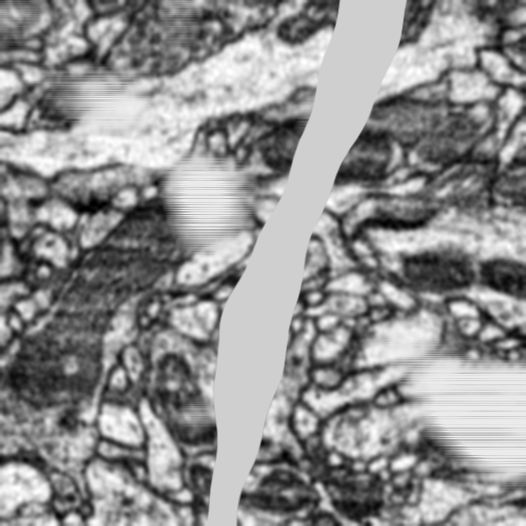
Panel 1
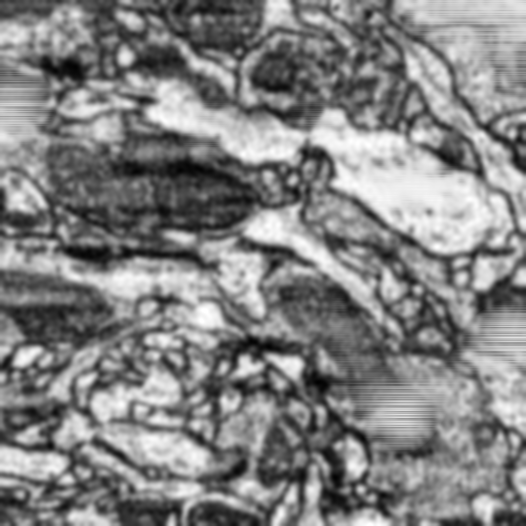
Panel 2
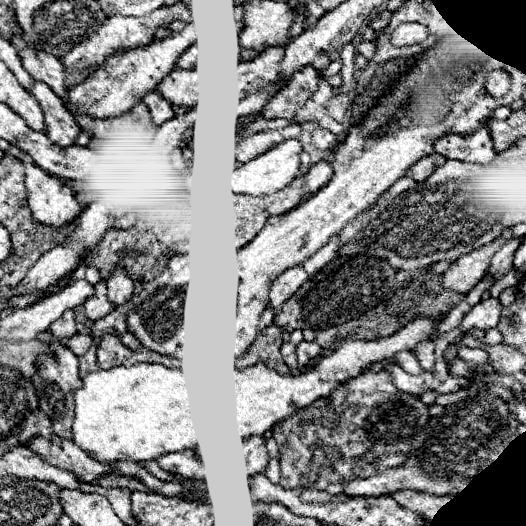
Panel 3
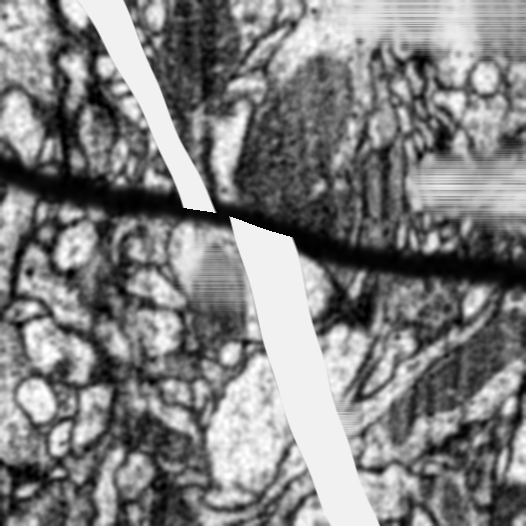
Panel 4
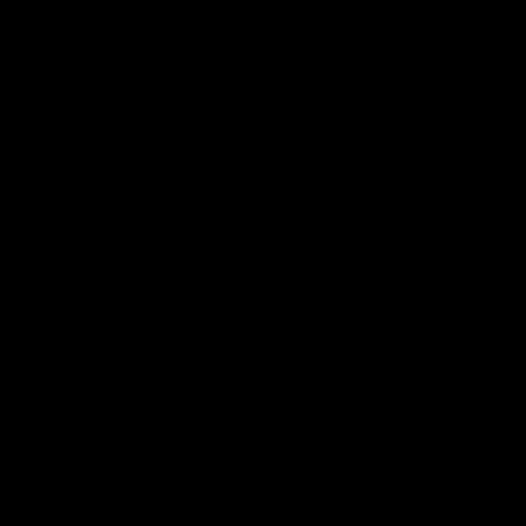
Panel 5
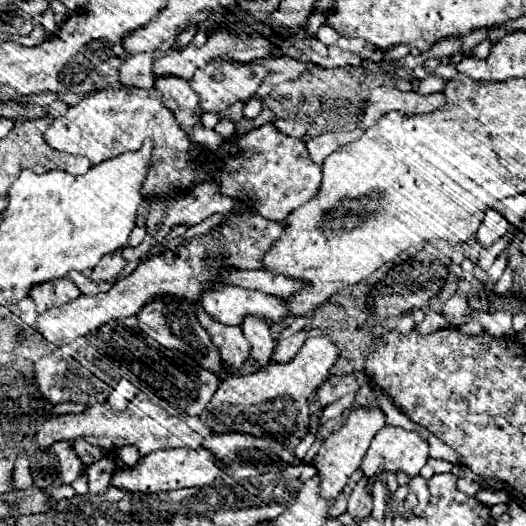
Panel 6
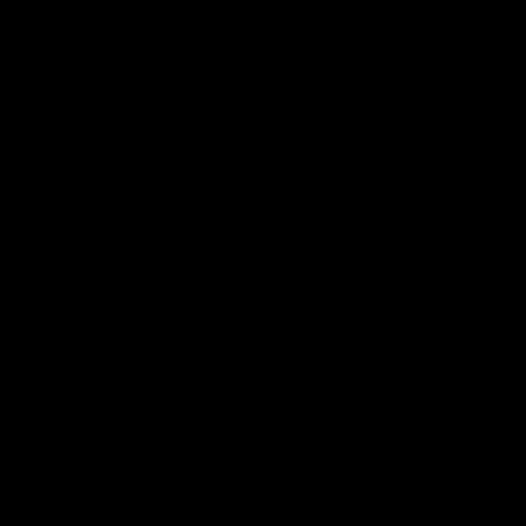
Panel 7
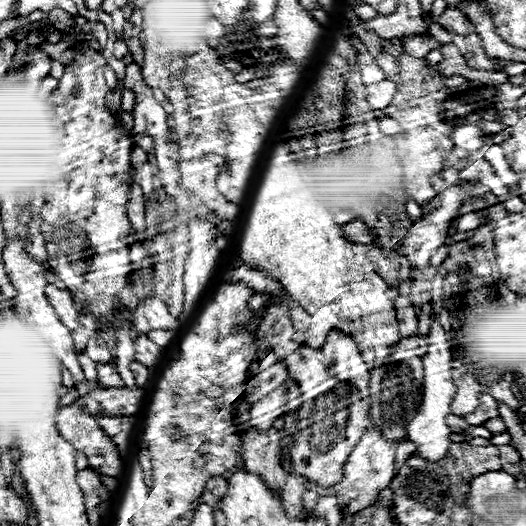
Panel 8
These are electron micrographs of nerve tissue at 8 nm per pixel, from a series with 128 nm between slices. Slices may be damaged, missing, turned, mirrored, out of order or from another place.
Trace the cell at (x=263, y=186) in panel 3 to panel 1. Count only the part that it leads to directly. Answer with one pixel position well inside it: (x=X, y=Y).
(x=355, y=283)

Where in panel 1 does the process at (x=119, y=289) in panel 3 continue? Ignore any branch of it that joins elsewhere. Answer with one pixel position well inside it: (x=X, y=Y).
(x=61, y=216)

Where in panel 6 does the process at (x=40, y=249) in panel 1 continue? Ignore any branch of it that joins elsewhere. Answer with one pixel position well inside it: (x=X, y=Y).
(x=232, y=348)

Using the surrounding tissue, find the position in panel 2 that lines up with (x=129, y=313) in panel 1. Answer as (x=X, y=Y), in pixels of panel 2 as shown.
(x=313, y=367)

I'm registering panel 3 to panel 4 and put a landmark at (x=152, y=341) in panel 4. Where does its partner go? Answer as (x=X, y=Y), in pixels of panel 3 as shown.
(x=89, y=286)

